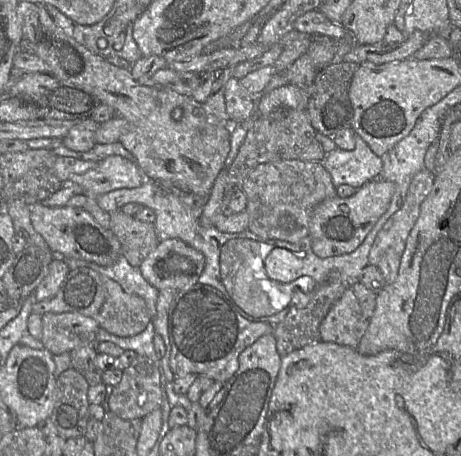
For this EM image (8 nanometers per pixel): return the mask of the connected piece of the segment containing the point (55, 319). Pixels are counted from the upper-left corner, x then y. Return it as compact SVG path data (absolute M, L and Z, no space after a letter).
M45 313L41 316L44 349L53 356L70 353L86 346L96 345L96 333L100 328L90 317L79 313Z

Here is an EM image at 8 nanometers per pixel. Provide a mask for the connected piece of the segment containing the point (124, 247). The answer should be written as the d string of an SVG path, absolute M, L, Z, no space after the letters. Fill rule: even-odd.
M120 209L110 213L110 230L120 243L121 255L135 267L159 244L154 223L142 222Z

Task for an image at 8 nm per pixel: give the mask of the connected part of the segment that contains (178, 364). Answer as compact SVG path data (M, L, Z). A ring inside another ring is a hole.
M197 282L175 293L168 312L168 335L171 346L169 367L175 378L187 374L205 376L217 382L228 381L238 369L241 352L257 339L273 332L274 326L266 322L250 322L243 318L231 302L218 289Z

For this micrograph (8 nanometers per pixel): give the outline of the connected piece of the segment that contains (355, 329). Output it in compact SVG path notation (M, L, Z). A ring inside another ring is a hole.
M348 288L321 322L320 341L356 349L368 324L352 288Z

